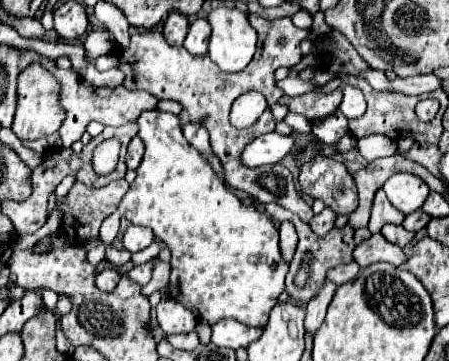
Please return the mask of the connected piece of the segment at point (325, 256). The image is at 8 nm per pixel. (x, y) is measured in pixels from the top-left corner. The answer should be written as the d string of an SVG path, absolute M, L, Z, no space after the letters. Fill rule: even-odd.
M267 204L267 206L265 206L265 210L267 210L267 214L269 214L275 222L289 220L289 222L293 222L293 224L295 224L295 230L297 230L297 234L299 234L299 244L297 244L297 250L295 250L295 258L291 260L291 270L289 270L289 274L287 274L287 294L291 296L291 300L301 302L301 304L307 304L307 302L309 302L309 300L317 294L315 290L321 290L323 282L327 282L327 272L329 272L331 268L335 268L335 266L339 266L339 264L353 262L353 250L355 250L355 242L353 242L353 228L347 224L347 226L345 226L345 228L341 228L341 230L333 228L333 230L331 230L329 234L325 234L325 236L317 236L317 234L313 234L313 230L309 228L309 224L301 222L297 216L291 216L291 212L289 212L289 210L285 210L285 208L277 206L277 204ZM307 250L311 250L311 252L313 252L315 262L313 262L313 268L311 268L311 278L309 278L307 286L299 290L299 288L293 284L293 278L295 278L295 272L297 272L297 268L299 268L299 262L301 262L301 258L303 258L303 254L305 254Z

